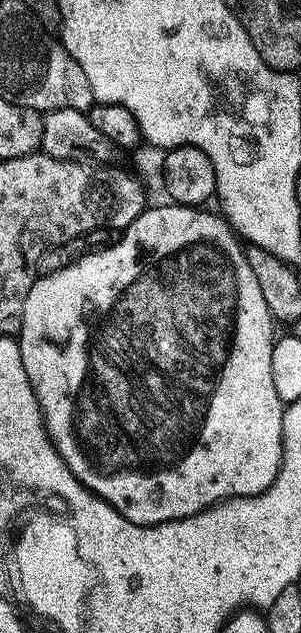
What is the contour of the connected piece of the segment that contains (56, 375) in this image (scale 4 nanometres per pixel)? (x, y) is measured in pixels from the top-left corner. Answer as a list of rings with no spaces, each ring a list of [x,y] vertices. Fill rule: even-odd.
[[[167,204],[168,206],[156,206],[146,208],[132,221],[123,231],[124,239],[121,242],[105,245],[103,248],[93,249],[84,258],[70,264],[69,267],[62,268],[53,274],[40,274],[36,283],[30,288],[30,296],[26,296],[26,312],[22,316],[22,328],[18,335],[20,351],[22,352],[22,364],[26,368],[26,376],[30,380],[32,390],[36,393],[36,399],[40,405],[40,412],[44,415],[44,426],[48,430],[48,437],[52,440],[52,445],[60,458],[68,465],[68,473],[80,481],[86,489],[97,494],[102,501],[109,502],[115,510],[126,520],[130,520],[139,526],[156,526],[160,522],[174,522],[182,518],[189,518],[198,512],[217,505],[231,497],[251,498],[254,494],[262,493],[276,478],[276,473],[280,471],[280,457],[282,456],[282,416],[284,415],[285,402],[278,396],[278,391],[274,388],[274,375],[270,373],[270,352],[274,341],[272,326],[274,319],[270,308],[266,308],[266,299],[258,289],[258,280],[254,272],[250,272],[248,255],[241,239],[235,230],[228,225],[227,221],[219,213],[211,214],[208,208],[197,208],[195,206],[182,206],[179,204]]]

